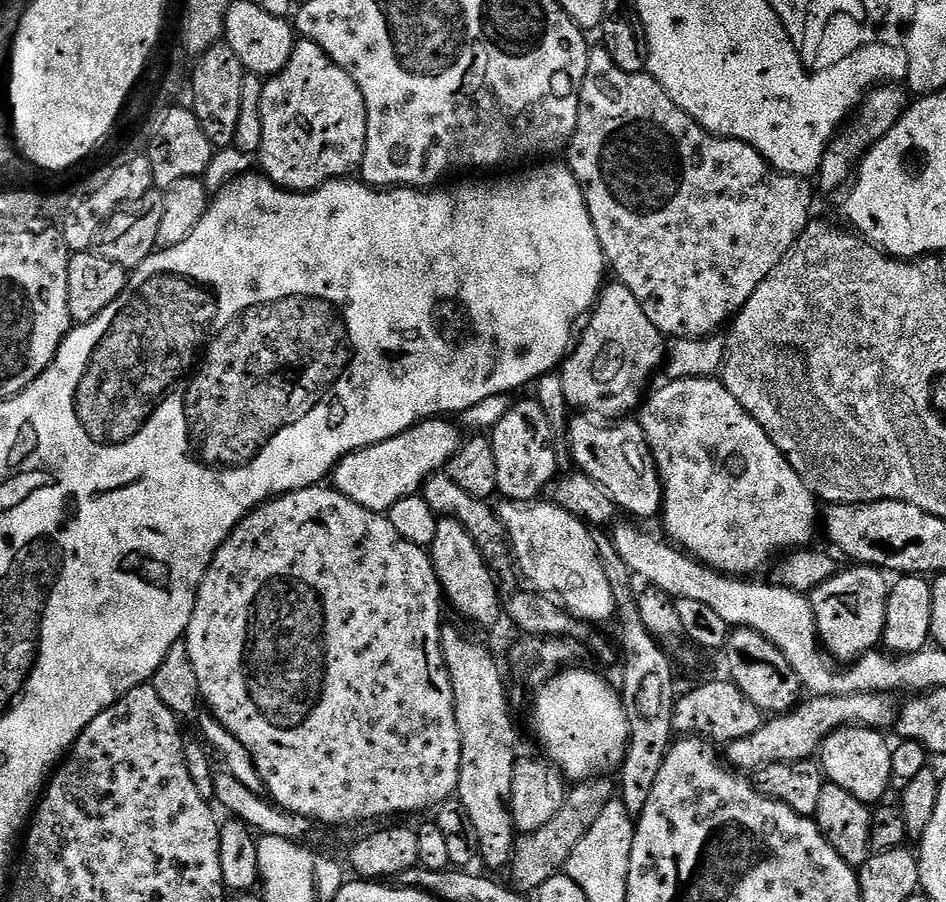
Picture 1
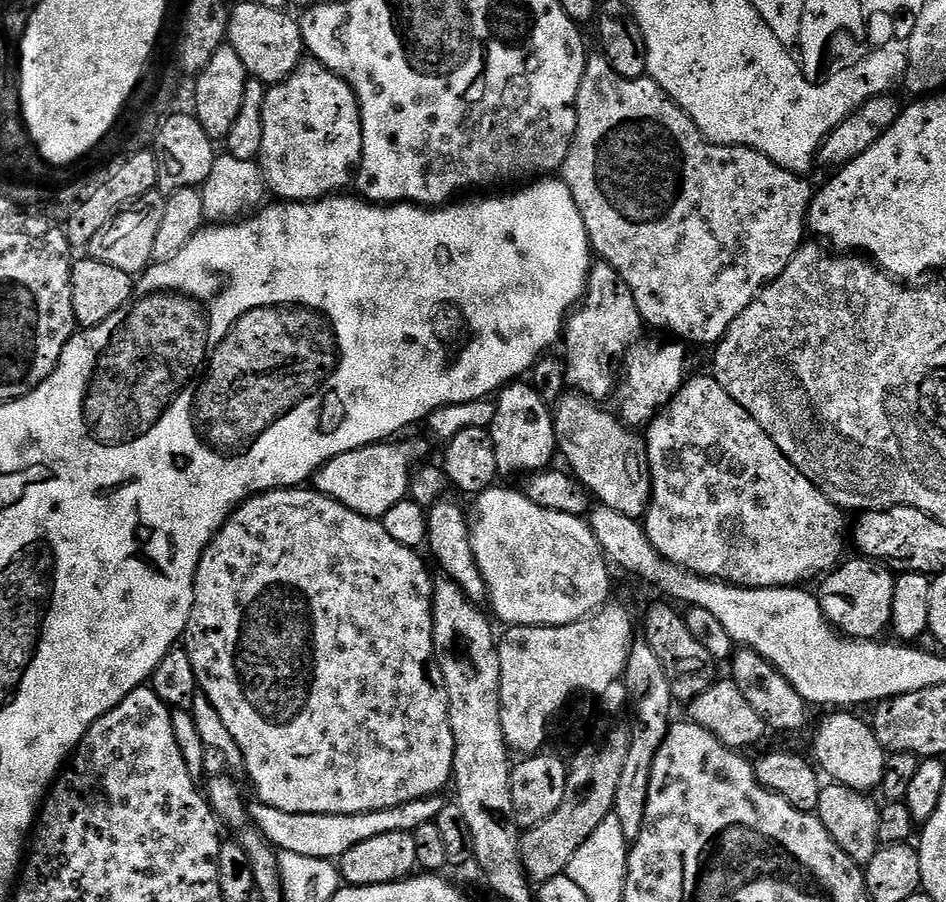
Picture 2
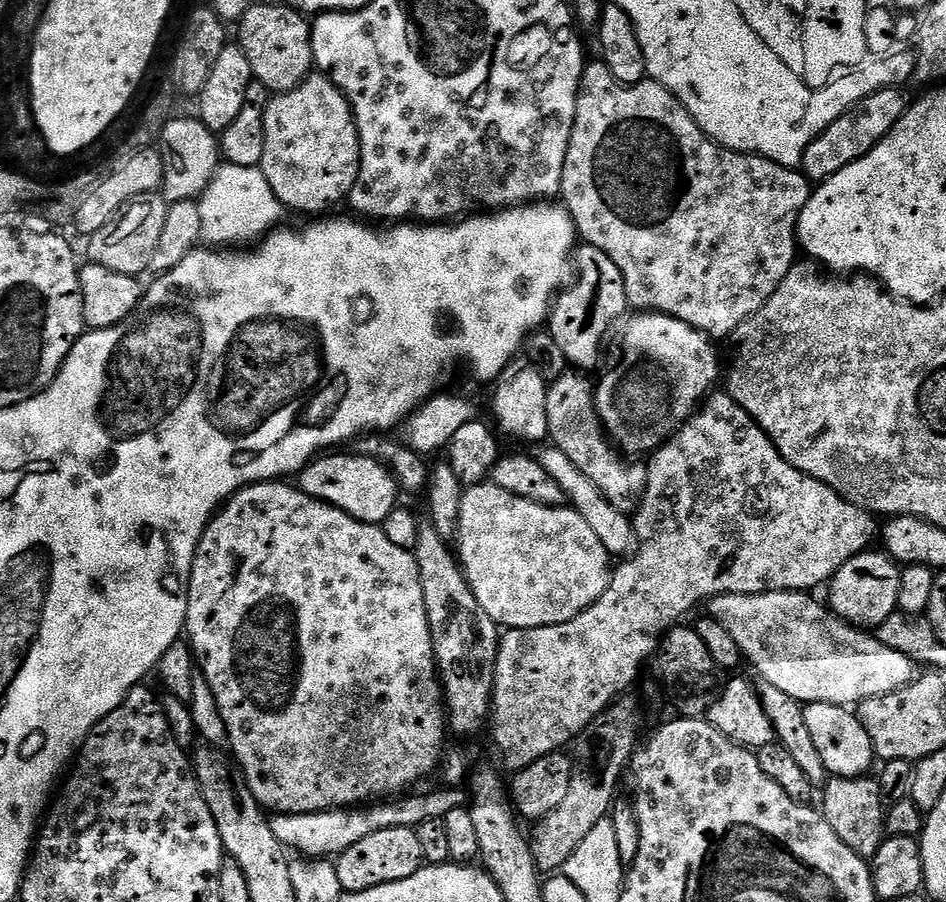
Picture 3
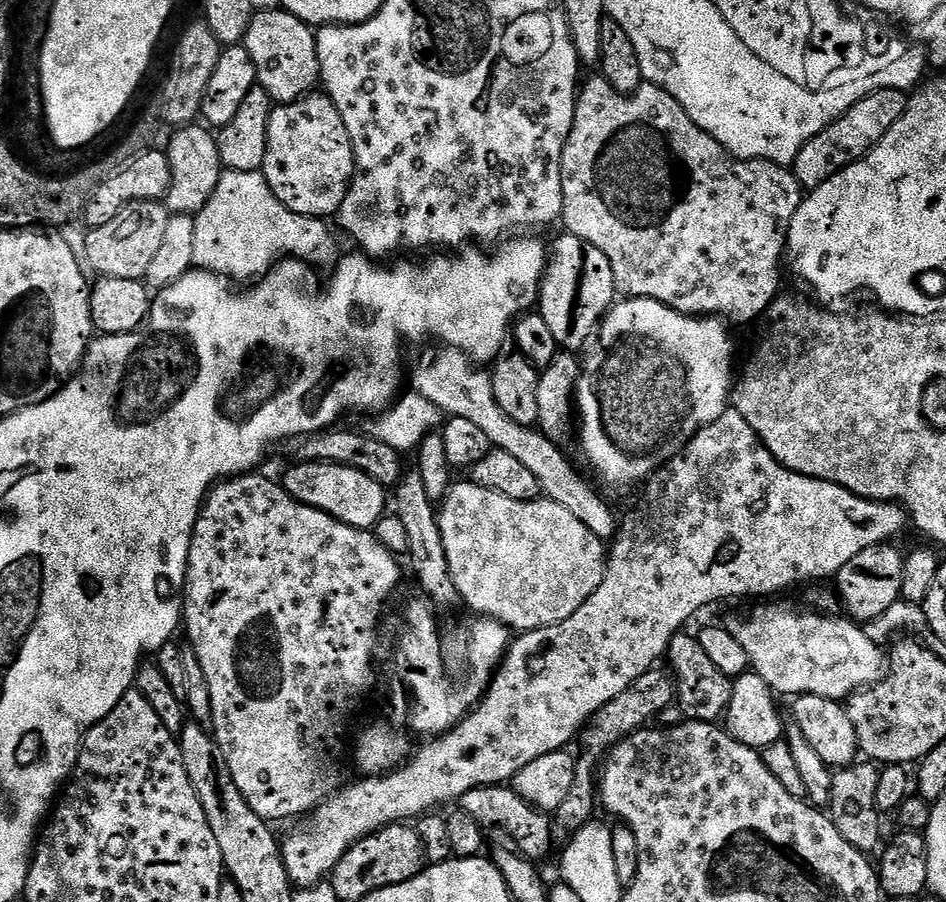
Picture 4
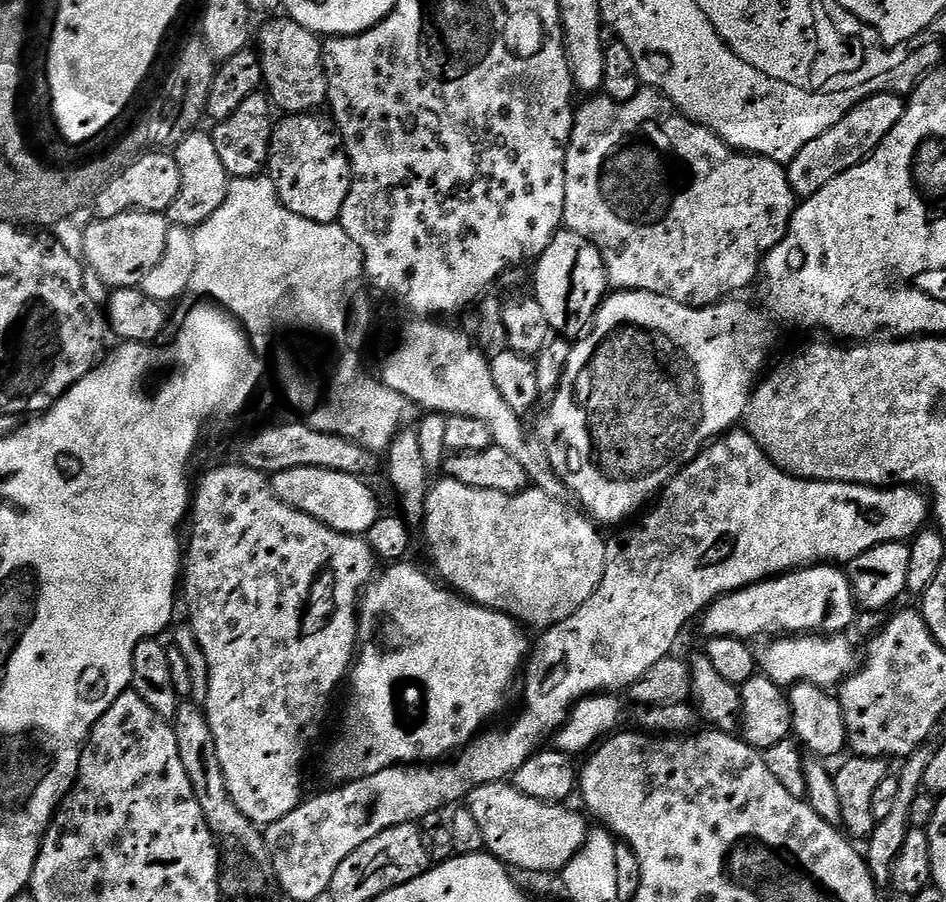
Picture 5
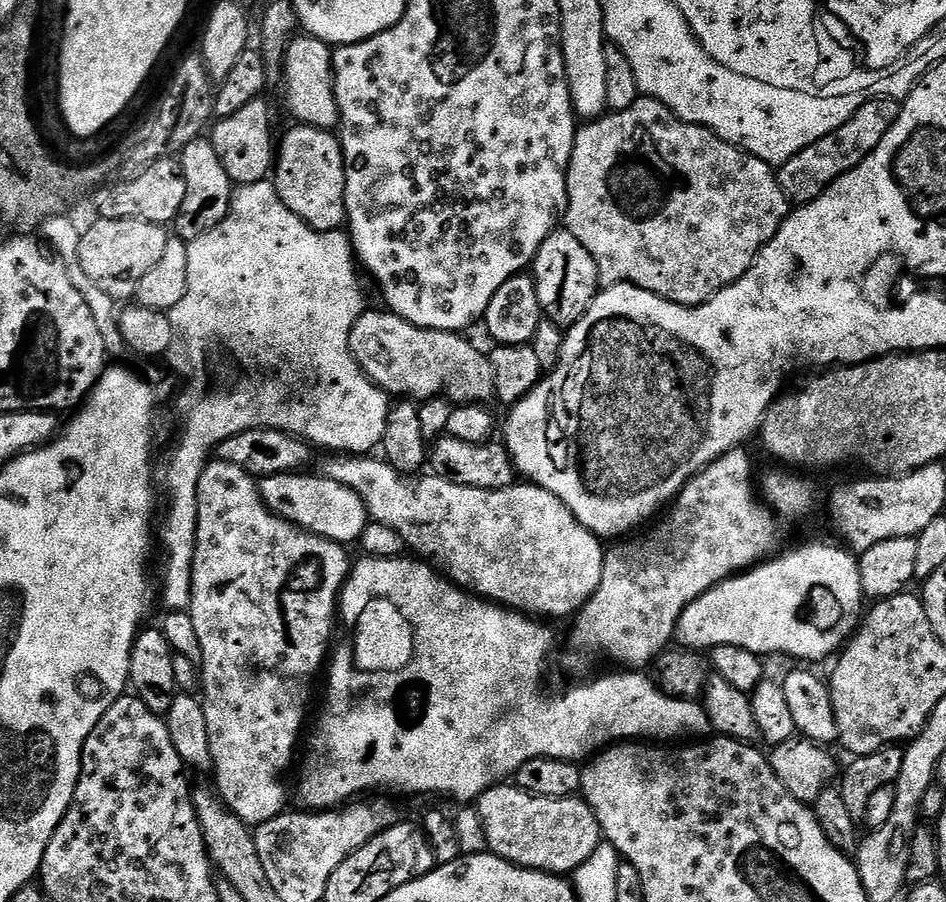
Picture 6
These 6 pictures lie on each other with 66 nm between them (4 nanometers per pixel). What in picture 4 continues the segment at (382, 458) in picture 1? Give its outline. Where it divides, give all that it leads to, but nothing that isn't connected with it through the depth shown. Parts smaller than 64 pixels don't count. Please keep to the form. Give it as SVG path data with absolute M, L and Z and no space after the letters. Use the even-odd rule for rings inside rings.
M296 462L293 465L293 468L282 477L282 483L285 490L299 504L309 504L312 508L322 510L338 522L346 522L346 526L369 530L375 529L376 524L386 514L386 489L374 478L362 474L362 470L354 470L341 464L319 462Z

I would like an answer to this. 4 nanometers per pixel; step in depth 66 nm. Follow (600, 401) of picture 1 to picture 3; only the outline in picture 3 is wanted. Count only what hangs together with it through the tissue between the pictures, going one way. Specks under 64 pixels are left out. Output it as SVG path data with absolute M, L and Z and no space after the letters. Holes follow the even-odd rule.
M581 243L574 252L574 279L557 295L546 328L552 333L554 342L558 342L559 348L564 351L569 365L576 370L588 370L584 368L594 367L599 360L601 363L602 349L610 329L629 308L626 286L618 266L614 266L614 262L610 262L602 250L592 244Z

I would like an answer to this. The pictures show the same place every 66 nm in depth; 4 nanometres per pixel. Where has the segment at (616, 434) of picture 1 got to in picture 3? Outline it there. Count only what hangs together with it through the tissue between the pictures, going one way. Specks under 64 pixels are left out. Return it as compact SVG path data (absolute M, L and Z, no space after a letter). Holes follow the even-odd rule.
M569 370L549 383L548 393L546 394L548 440L551 447L562 450L562 454L566 454L569 462L574 466L578 466L578 470L582 470L582 474L586 474L586 478L590 478L590 482L594 482L594 486L598 486L600 495L604 499L609 500L620 512L635 513L646 490L647 467L643 463L633 462L631 459L625 458L617 451L612 441L608 439L594 407L593 381L591 379L588 381L584 376L587 375L576 370Z

